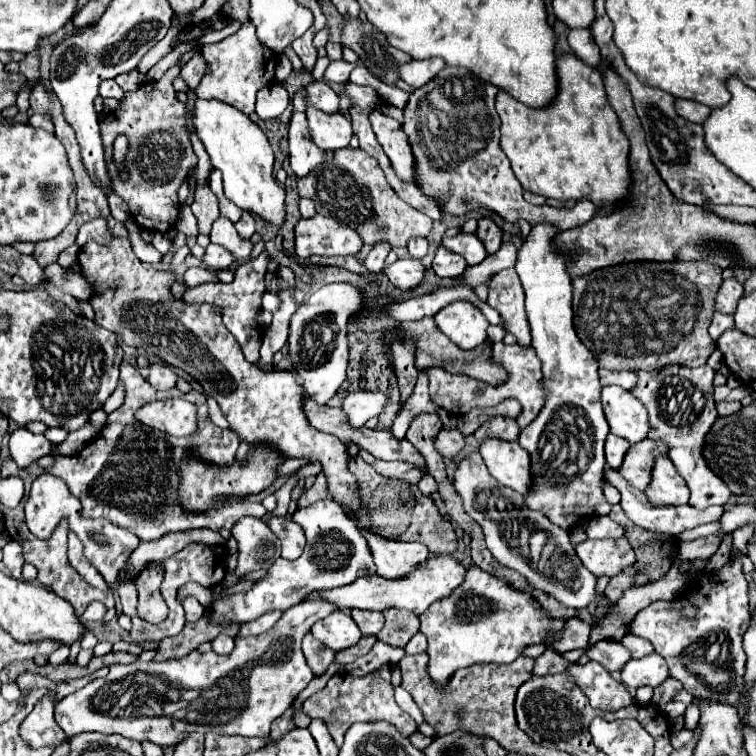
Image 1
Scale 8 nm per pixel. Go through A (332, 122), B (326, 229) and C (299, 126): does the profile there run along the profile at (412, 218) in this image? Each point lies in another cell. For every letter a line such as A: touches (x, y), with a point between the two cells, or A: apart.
A: touches (341, 148)
B: touches (344, 225)
C: touches (317, 166)

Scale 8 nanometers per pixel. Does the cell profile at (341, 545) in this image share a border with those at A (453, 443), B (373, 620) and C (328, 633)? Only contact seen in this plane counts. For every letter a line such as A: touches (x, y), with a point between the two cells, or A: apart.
A: apart
B: apart
C: apart

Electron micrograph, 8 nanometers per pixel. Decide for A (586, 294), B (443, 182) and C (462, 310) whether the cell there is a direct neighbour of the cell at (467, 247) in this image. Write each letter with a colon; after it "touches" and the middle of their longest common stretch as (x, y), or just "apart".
A: apart
B: apart
C: apart

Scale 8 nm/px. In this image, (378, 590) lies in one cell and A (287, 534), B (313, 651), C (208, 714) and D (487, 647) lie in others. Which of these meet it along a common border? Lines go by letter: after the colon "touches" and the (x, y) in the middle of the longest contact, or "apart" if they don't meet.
A: apart
B: apart
C: touches (324, 598)
D: touches (450, 595)

